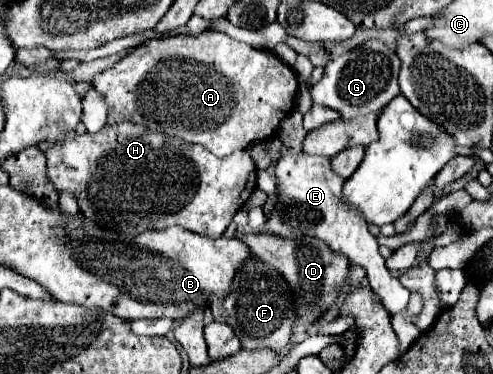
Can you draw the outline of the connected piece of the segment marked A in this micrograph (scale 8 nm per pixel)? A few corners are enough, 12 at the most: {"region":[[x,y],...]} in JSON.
{"region":[[217,31],[145,41],[91,83],[217,157],[269,140],[293,69]]}

